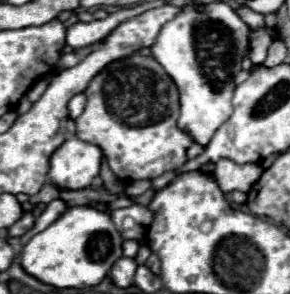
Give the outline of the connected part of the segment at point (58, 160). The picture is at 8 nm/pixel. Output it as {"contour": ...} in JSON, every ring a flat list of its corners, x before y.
{"contour":[[74,136,52,154,48,178,60,188,82,190,100,174,102,156,102,148]]}

